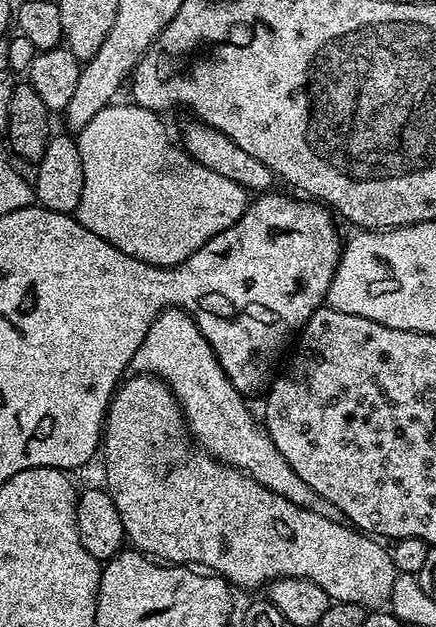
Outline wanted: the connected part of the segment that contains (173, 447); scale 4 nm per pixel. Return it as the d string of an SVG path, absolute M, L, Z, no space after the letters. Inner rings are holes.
M136 374L127 377L119 385L110 400L110 408L106 411L104 437L100 443L100 450L103 455L106 453L104 489L112 496L116 504L116 512L120 512L120 524L124 524L124 532L133 549L141 550L143 554L148 554L151 558L161 560L166 564L189 564L191 567L213 572L219 578L225 578L234 588L243 586L244 589L250 590L253 586L263 585L262 587L265 587L278 578L307 578L312 580L312 584L320 584L320 588L324 588L324 592L328 592L328 596L335 602L351 602L367 608L382 608L389 603L392 596L392 584L398 579L399 572L392 564L389 549L385 545L382 547L383 543L377 537L355 530L346 522L328 520L316 512L308 512L308 508L300 508L292 504L292 500L284 500L284 496L276 496L276 492L268 492L268 488L264 488L264 484L256 484L252 476L226 466L205 450L196 448L188 433L188 423L182 413L178 397L172 393L170 387L161 378L155 378L153 374Z

